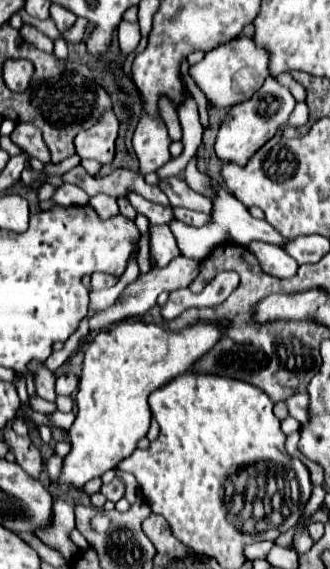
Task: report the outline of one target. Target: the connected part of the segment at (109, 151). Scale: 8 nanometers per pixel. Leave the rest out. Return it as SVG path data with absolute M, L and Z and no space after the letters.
M105 112L93 128L77 134L75 138L77 154L81 158L93 158L101 164L111 162L115 154L117 130L119 130L117 116L113 112Z

